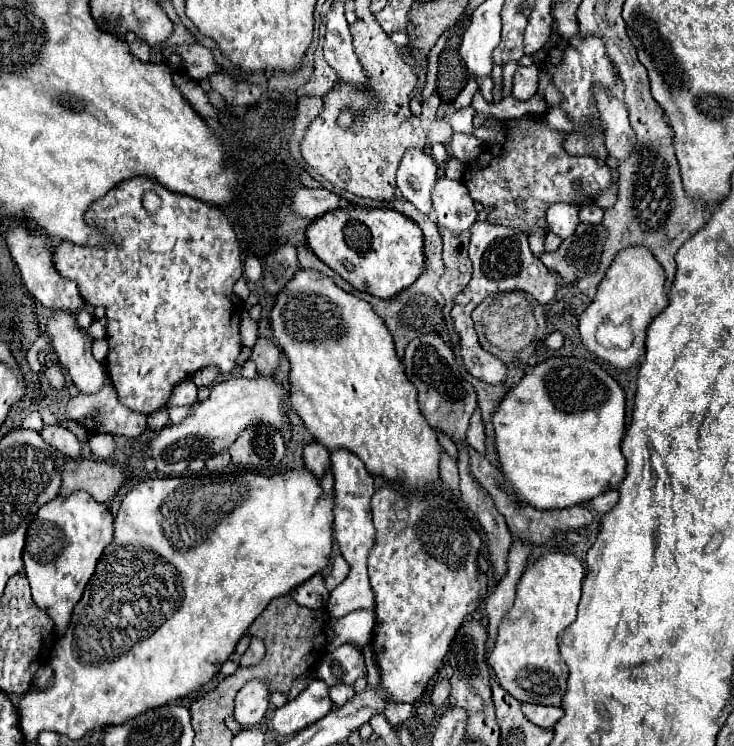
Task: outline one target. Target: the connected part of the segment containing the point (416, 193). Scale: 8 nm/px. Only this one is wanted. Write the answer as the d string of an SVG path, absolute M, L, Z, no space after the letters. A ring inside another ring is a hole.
M408 150L400 162L398 188L402 196L422 214L432 216L432 190L438 180L438 164L420 150Z

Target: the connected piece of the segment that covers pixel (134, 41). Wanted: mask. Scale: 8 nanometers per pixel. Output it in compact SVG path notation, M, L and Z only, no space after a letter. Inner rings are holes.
M130 32L128 36L124 36L124 40L136 58L140 58L142 62L150 62L150 46L142 38L138 38L134 32Z

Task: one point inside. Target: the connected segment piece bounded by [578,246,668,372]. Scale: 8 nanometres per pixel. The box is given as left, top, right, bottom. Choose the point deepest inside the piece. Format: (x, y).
(634, 288)

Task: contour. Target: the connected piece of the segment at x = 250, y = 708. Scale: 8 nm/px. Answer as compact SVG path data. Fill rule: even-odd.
M250 680L236 696L234 720L242 726L252 726L262 720L268 710L270 702L270 688L266 680Z

